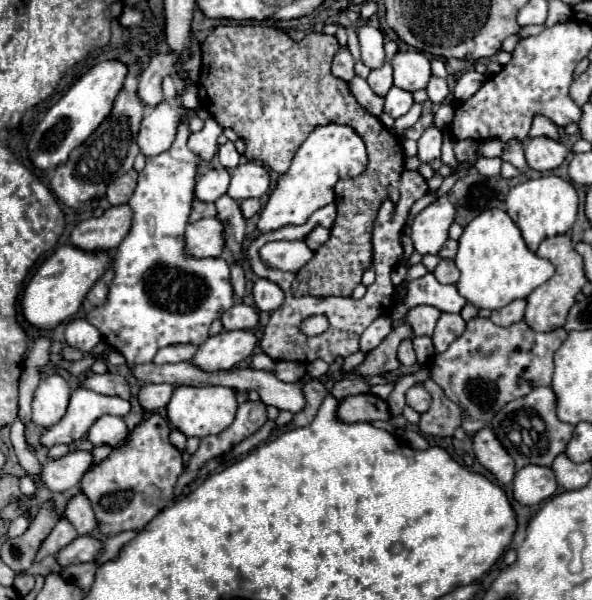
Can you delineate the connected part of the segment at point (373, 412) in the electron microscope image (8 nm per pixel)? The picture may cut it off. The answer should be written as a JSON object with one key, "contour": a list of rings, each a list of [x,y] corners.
{"contour":[[[354,395],[346,397],[340,403],[340,419],[344,423],[356,423],[356,421],[388,421],[390,411],[386,401],[382,401],[376,395]]]}

